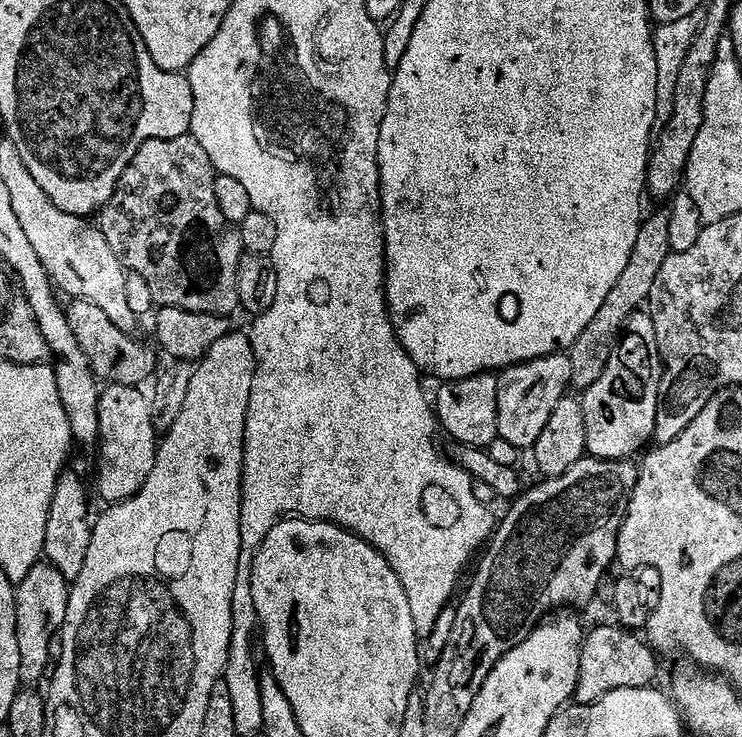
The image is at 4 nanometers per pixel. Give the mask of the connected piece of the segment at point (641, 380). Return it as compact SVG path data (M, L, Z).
M647 311L635 312L626 321L604 374L587 387L586 396L582 398L586 414L587 453L593 459L631 459L650 438L653 439L662 372L653 318Z

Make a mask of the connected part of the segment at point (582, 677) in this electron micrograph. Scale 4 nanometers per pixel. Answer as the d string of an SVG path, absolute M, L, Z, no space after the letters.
M604 624L587 633L578 670L578 686L574 697L575 703L593 704L614 690L631 688L650 688L656 681L657 653L652 645L639 640L635 631L627 631L620 626Z

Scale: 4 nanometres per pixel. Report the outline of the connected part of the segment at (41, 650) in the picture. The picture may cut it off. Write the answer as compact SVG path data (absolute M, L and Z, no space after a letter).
M41 562L26 574L26 582L16 588L16 629L18 630L18 654L20 655L20 678L25 685L36 686L44 676L44 671L49 671L47 644L50 638L59 633L66 623L66 610L68 609L68 593L70 581L52 564Z

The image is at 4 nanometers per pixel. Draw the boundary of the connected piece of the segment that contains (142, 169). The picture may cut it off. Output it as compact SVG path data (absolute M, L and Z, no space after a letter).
M189 134L170 138L169 140L148 140L134 154L130 166L122 174L122 178L116 183L114 194L105 208L99 209L98 227L106 242L110 242L110 250L124 263L128 272L137 272L146 278L146 283L150 285L150 294L154 294L154 302L160 308L177 308L178 310L190 310L194 314L214 314L215 316L231 317L235 308L241 307L240 302L240 259L246 255L243 240L240 237L240 230L237 225L226 220L222 210L219 209L217 195L215 194L215 180L217 170L210 162L210 154L202 148L195 136Z

